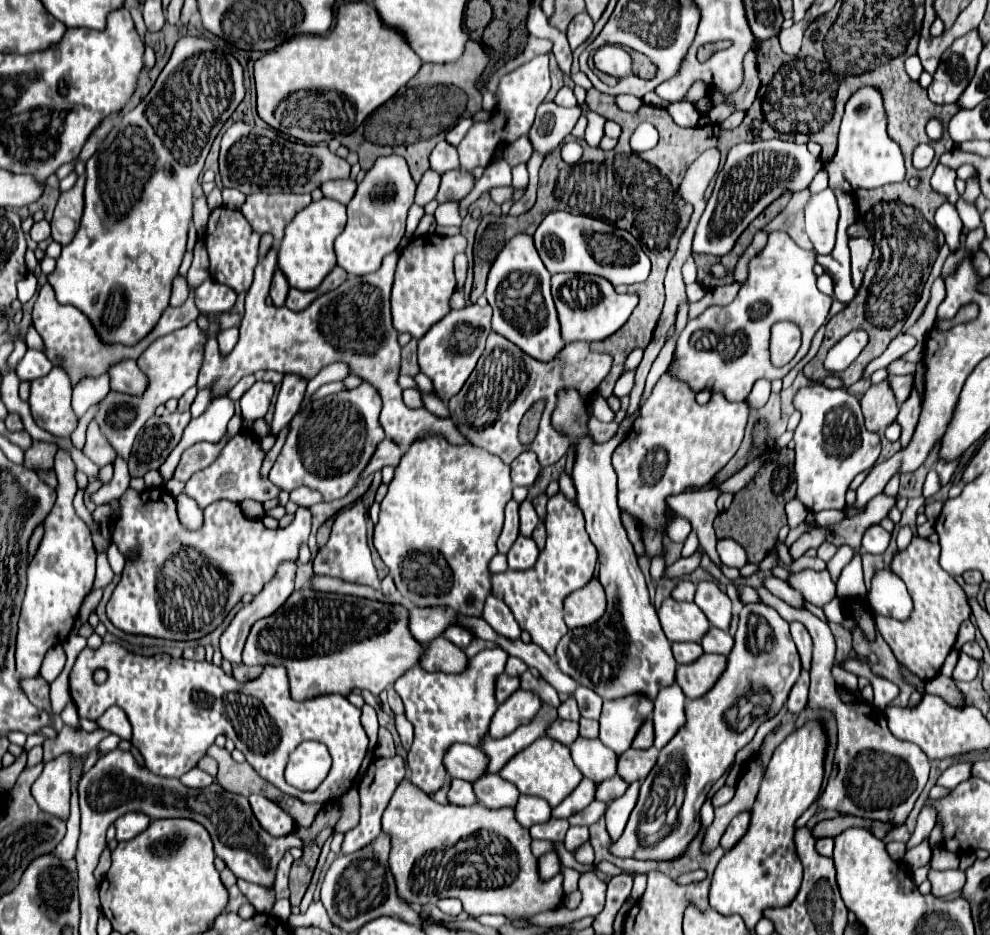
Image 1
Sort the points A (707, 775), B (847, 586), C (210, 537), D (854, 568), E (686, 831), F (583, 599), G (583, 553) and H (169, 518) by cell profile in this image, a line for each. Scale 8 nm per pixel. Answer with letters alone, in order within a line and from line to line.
A E
B D
C H
F
G

